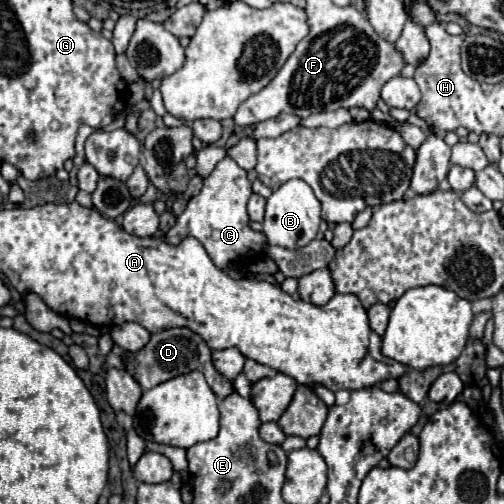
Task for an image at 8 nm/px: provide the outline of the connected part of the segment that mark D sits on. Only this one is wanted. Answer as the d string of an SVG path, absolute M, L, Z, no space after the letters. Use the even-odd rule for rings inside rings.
M166 328L160 332L150 334L150 340L144 348L140 348L138 352L124 352L124 364L126 370L140 382L140 386L144 390L154 388L156 384L162 384L170 378L180 376L182 372L190 372L190 370L200 370L206 376L208 386L212 388L212 392L218 398L228 396L228 392L234 390L232 382L224 376L220 376L220 372L216 372L214 364L212 364L212 350L208 348L206 340L202 336L198 336L196 332L192 332L190 328Z

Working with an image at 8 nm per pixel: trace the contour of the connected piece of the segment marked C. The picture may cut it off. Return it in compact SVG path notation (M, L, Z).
M226 156L216 164L212 174L204 178L202 190L188 200L186 210L180 216L176 216L176 224L166 232L164 240L176 246L188 236L196 238L220 270L228 270L230 264L262 260L266 248L266 236L250 228L250 216L246 212L250 194L252 186L246 176L246 170Z

